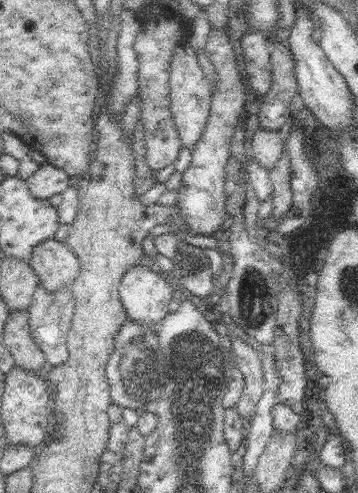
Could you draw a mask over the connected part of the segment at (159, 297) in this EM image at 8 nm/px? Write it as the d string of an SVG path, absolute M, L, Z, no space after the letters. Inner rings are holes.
M145 260L121 276L119 300L129 320L157 332L159 322L169 314L167 306L169 300L173 300L173 288L165 282L165 276Z

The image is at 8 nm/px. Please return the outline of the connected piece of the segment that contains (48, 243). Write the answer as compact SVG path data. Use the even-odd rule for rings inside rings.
M53 238L43 240L33 250L29 266L35 278L47 294L57 294L59 290L69 290L81 272L77 254L73 254L65 244Z

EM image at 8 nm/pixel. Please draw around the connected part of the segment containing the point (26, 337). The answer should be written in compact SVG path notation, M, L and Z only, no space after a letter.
M25 310L9 312L9 318L5 322L5 330L1 336L1 344L7 352L11 352L17 370L23 368L23 370L41 374L41 368L45 364L45 354L31 338L29 314Z

